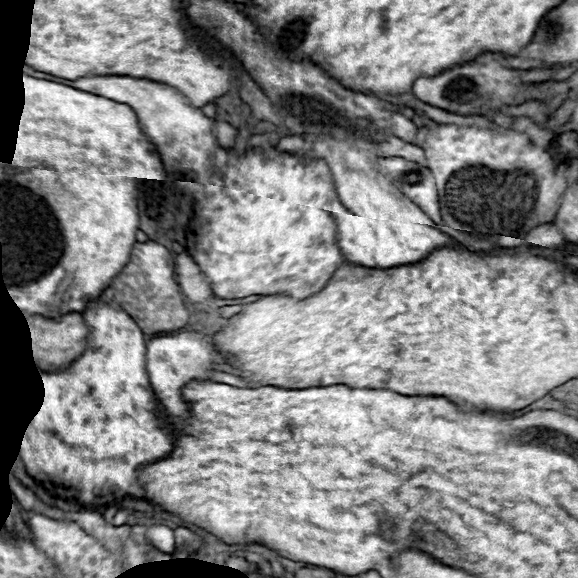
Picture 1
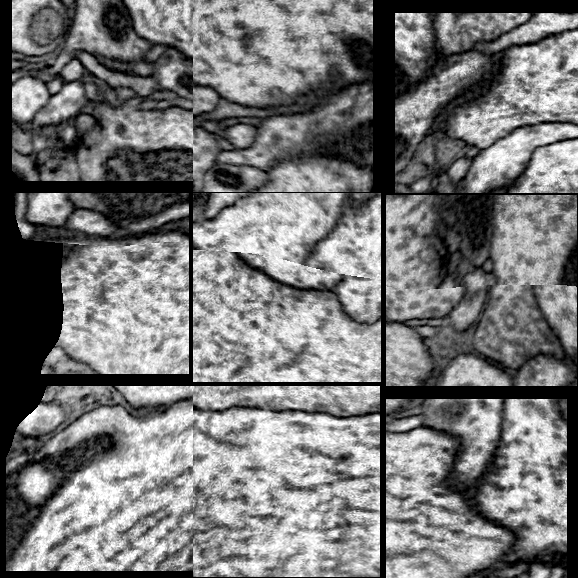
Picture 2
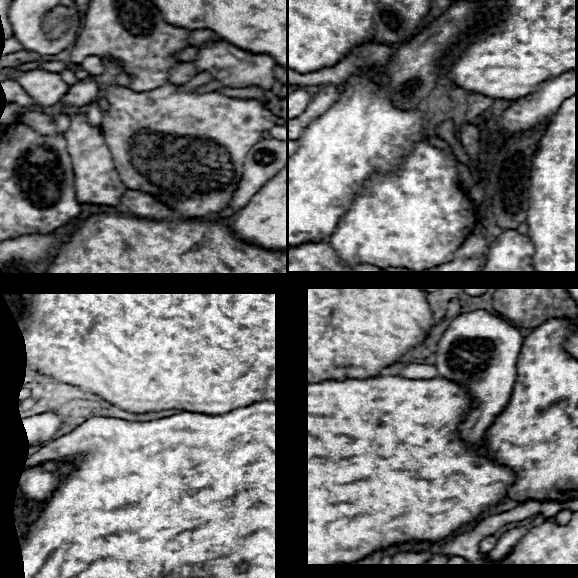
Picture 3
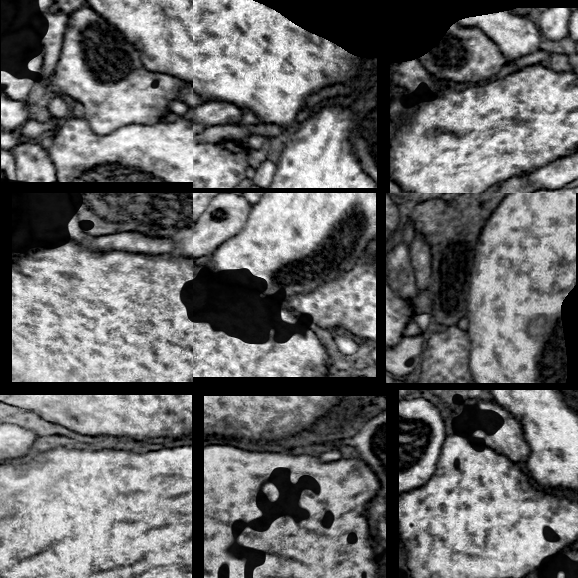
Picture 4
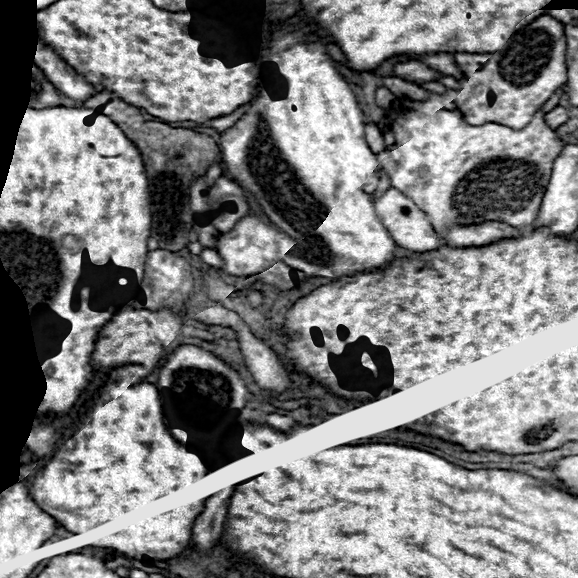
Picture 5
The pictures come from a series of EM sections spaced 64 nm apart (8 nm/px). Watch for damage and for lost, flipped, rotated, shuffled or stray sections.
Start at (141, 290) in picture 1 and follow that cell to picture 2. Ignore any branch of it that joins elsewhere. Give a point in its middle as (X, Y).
(513, 324)

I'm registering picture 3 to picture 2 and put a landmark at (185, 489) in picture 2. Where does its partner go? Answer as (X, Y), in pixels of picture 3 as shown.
(199, 486)

